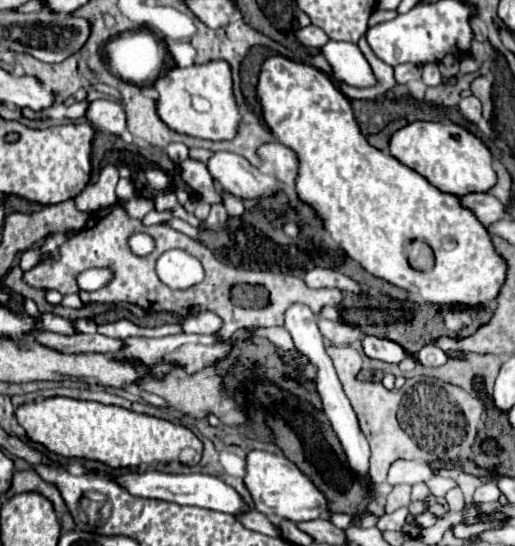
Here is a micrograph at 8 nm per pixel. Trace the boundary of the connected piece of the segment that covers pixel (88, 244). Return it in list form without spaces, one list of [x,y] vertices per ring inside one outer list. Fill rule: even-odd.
[[[112,205],[106,209],[100,209],[90,215],[86,227],[66,239],[60,245],[60,257],[58,259],[42,259],[36,267],[24,271],[24,281],[36,289],[56,289],[62,295],[68,293],[78,293],[84,305],[88,303],[134,303],[140,305],[146,311],[172,311],[176,315],[188,317],[200,311],[214,311],[222,321],[222,329],[218,331],[220,337],[232,337],[238,329],[244,327],[260,327],[264,325],[264,317],[272,325],[274,321],[282,323],[284,309],[292,303],[304,303],[308,305],[314,313],[320,313],[324,305],[336,305],[342,299],[336,297],[340,291],[338,289],[310,289],[300,277],[292,279],[282,279],[282,273],[256,273],[256,271],[246,271],[246,269],[236,269],[220,263],[210,249],[206,249],[202,243],[194,241],[192,237],[178,233],[170,229],[166,223],[158,223],[152,227],[144,227],[138,219],[130,219],[126,211],[120,205]],[[134,233],[148,233],[154,239],[154,251],[146,257],[138,257],[132,253],[128,239]],[[168,249],[184,249],[196,259],[200,259],[204,267],[204,281],[186,289],[186,291],[174,291],[168,285],[160,283],[156,277],[154,265],[156,259],[168,251]],[[94,267],[108,267],[114,271],[114,281],[104,285],[98,291],[82,291],[76,283],[76,277]]]

